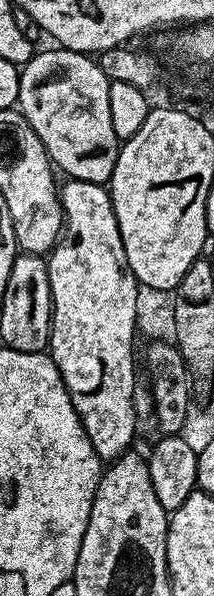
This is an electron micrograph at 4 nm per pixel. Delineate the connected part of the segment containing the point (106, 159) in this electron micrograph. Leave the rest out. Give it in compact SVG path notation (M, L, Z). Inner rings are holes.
M60 47L52 48L45 50L44 53L41 53L41 51L36 52L26 65L19 69L19 100L17 108L29 123L29 127L33 127L33 131L37 131L37 139L41 139L47 156L51 159L52 166L60 174L67 173L63 175L66 175L73 181L84 181L85 183L97 183L98 185L106 186L113 175L113 167L117 167L117 155L119 154L119 146L121 144L117 131L113 131L113 118L109 111L109 87L112 81L107 78L105 71L101 71L99 62L94 56L86 53L78 53L77 51L69 51Z

